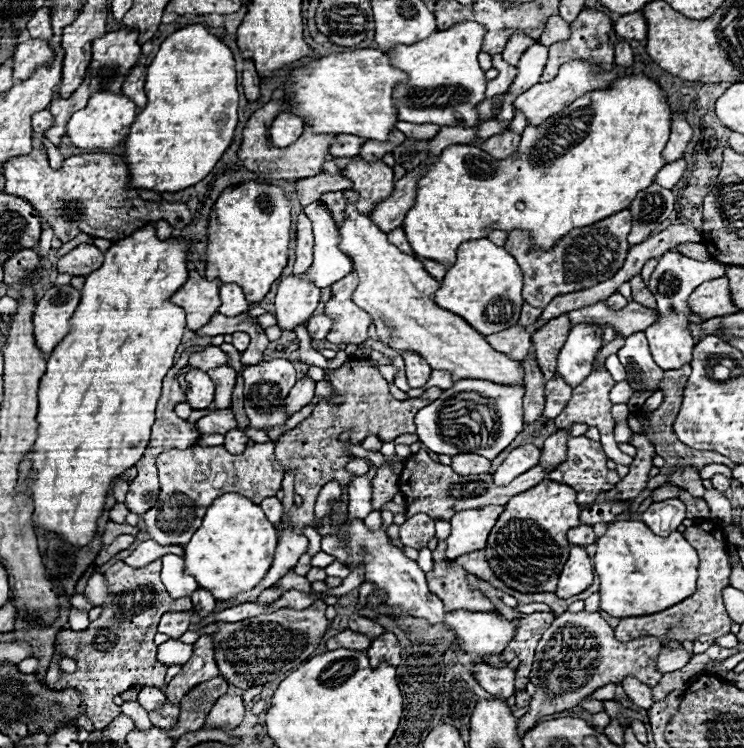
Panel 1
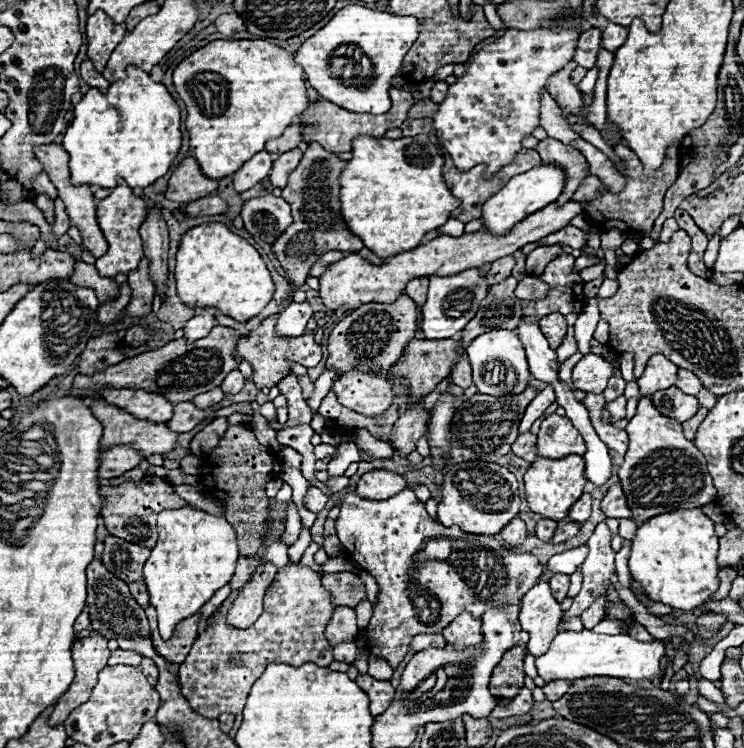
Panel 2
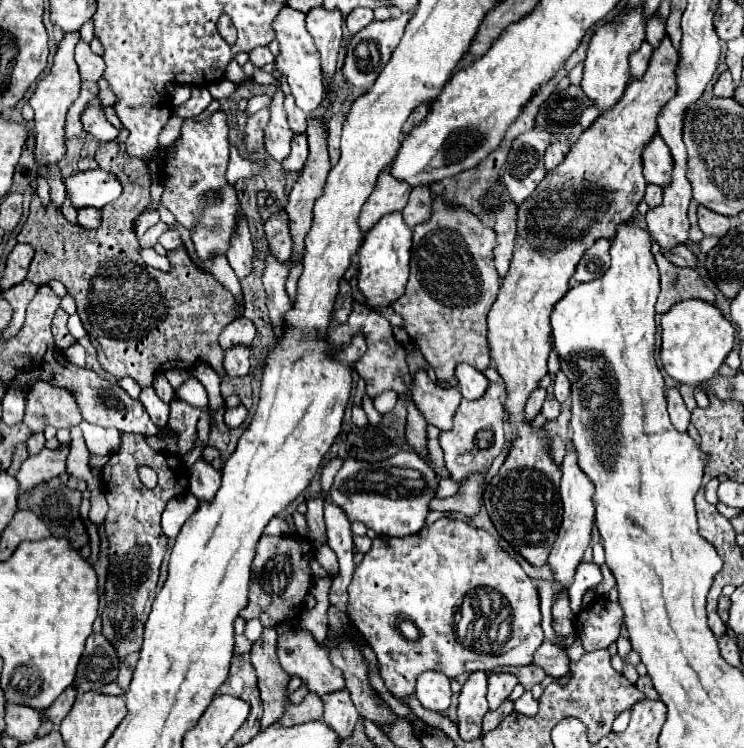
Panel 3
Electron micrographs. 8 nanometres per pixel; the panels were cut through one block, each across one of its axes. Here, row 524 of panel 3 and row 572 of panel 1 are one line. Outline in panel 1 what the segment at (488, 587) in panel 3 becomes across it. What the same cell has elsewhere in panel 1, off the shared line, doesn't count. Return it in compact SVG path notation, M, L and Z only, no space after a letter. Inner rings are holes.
M440 540L438 548L434 550L434 568L426 574L426 580L430 592L444 602L446 612L498 612L490 598L468 584L468 572L456 562L448 566L448 562L452 560L446 558L446 540Z

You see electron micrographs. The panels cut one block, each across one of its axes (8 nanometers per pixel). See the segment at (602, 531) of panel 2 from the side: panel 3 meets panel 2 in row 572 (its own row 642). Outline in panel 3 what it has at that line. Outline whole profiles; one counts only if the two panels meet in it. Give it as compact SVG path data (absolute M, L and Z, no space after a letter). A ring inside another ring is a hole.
M598 598L576 616L576 636L582 640L586 652L594 652L616 642L622 624L624 612L620 604L608 598Z

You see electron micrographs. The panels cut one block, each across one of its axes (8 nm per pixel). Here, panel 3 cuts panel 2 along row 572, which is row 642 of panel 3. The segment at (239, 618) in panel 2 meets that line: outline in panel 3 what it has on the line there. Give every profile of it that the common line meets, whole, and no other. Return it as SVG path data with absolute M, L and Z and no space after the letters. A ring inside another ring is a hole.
M264 628L262 638L252 644L250 662L258 676L260 698L264 702L262 730L272 726L284 714L284 694L290 676L280 668L276 656L276 628Z

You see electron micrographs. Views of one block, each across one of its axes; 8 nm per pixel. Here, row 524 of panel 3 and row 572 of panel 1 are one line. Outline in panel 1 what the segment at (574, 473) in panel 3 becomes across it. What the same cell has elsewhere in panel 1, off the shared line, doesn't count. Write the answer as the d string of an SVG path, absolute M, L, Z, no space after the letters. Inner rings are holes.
M574 546L568 562L564 564L564 570L560 572L554 594L558 598L572 598L572 596L584 592L592 584L592 578L594 578L592 560L588 558L584 548Z

